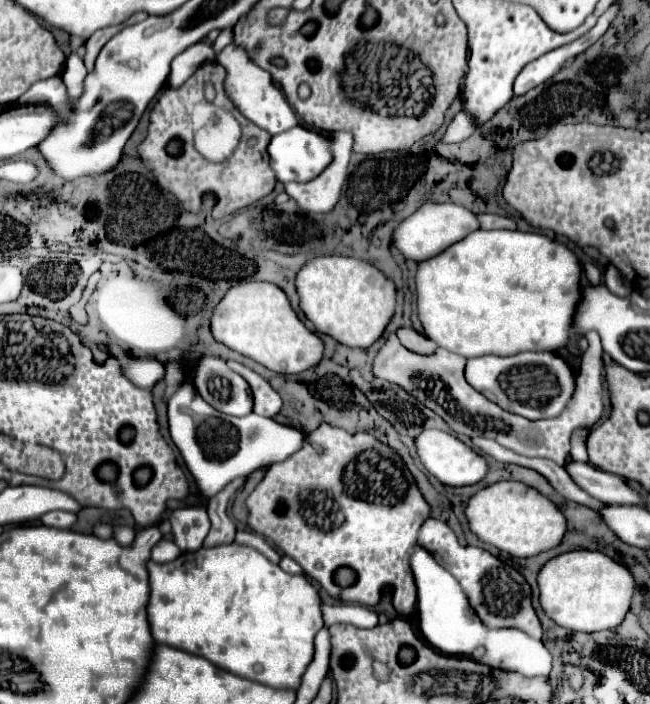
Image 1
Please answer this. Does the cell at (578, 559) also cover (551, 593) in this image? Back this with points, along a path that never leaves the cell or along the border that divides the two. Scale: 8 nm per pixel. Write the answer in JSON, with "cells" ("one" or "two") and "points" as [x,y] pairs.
{"cells":"one","points":[[562,580]]}

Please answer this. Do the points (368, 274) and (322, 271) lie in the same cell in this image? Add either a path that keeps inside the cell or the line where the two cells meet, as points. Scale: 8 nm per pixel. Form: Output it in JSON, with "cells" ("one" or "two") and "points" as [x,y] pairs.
{"cells":"one","points":[[343,277]]}

